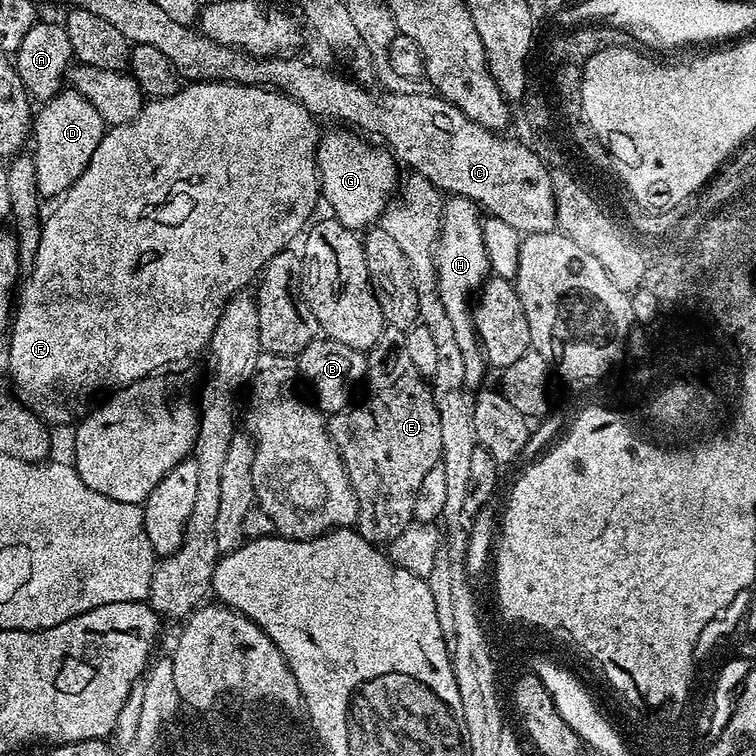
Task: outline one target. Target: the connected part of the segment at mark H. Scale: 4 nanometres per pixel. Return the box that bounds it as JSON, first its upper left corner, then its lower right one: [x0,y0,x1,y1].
[435,196,490,386]

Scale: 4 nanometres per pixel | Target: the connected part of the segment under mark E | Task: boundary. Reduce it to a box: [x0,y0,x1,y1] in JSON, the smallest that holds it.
[326,327,441,546]

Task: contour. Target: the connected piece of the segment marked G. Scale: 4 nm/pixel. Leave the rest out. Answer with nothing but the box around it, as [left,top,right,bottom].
[316,130,398,230]

